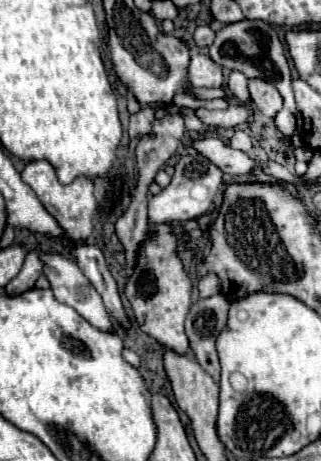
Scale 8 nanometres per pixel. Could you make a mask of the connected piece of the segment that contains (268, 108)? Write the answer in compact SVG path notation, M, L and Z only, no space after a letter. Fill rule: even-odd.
M249 79L249 95L251 95L251 101L255 103L255 107L265 117L275 117L283 105L279 91L261 79Z

